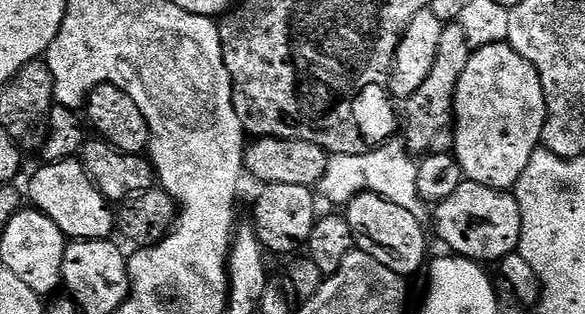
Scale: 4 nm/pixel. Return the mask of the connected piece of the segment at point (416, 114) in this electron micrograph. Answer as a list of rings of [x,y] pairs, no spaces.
[[[453,22],[445,26],[440,38],[440,48],[436,54],[436,61],[432,66],[430,77],[414,93],[411,99],[407,100],[408,107],[408,139],[406,146],[413,156],[420,157],[432,151],[432,139],[444,127],[449,126],[454,119],[454,108],[456,105],[456,83],[468,64],[470,46],[466,33],[459,22]]]

